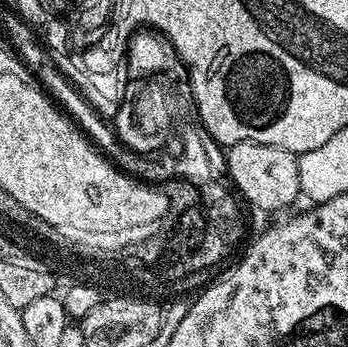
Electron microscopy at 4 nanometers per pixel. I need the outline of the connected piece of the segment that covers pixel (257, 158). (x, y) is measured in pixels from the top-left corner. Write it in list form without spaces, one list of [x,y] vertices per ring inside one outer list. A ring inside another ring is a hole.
[[[246,141],[226,150],[227,175],[230,184],[244,202],[259,209],[283,209],[300,200],[298,156],[281,147]]]

